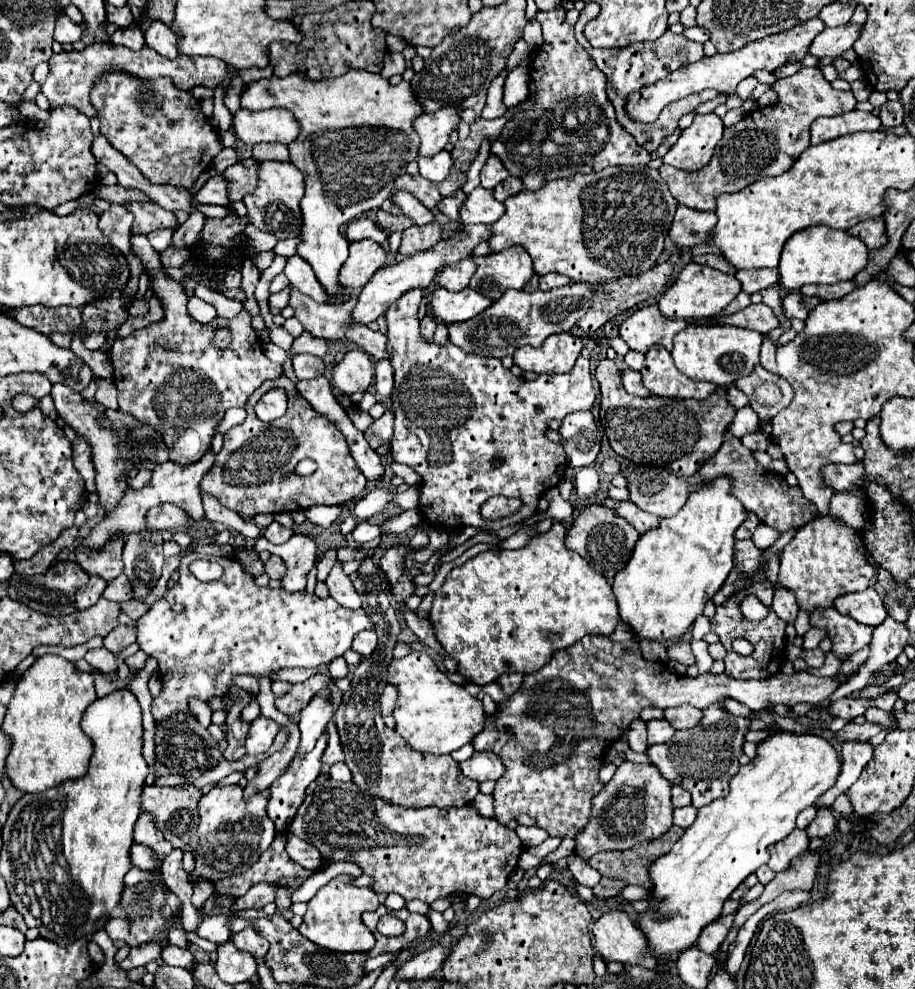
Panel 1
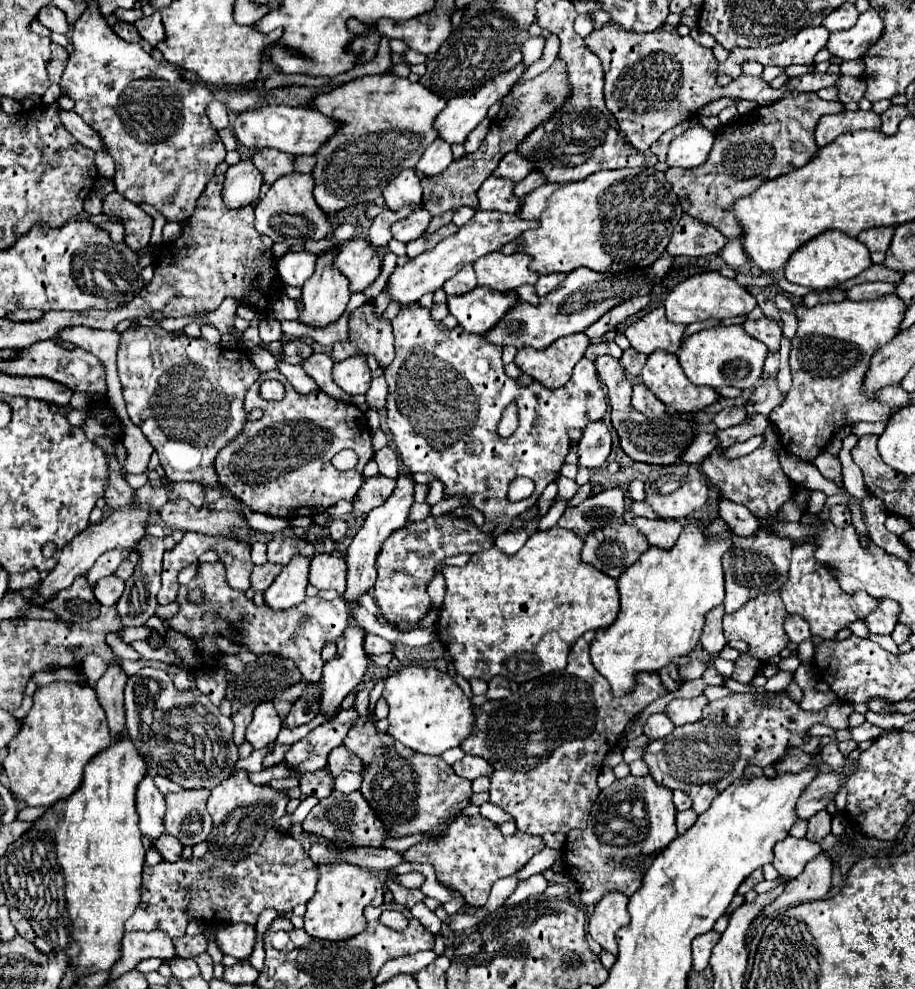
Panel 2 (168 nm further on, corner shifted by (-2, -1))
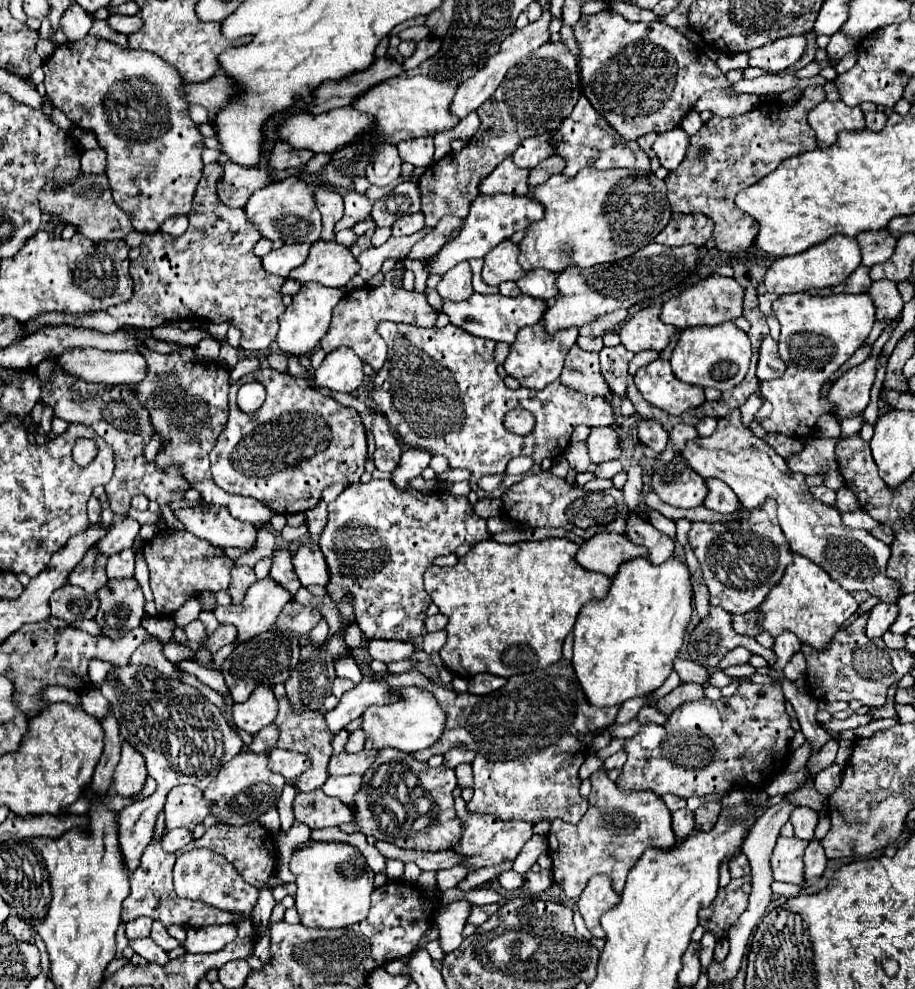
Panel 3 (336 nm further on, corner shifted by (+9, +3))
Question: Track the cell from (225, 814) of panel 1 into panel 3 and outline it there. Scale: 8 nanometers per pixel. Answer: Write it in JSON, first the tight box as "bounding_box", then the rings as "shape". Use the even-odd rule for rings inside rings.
{"bounding_box":[203,750,285,826],"shape":[[[249,750],[237,754],[231,762],[225,762],[221,766],[217,778],[203,792],[203,798],[213,800],[211,814],[217,818],[217,824],[243,826],[245,822],[251,822],[251,816],[253,820],[257,820],[267,810],[271,810],[281,798],[283,786],[285,786],[285,778],[267,768],[267,752],[255,754]]]}

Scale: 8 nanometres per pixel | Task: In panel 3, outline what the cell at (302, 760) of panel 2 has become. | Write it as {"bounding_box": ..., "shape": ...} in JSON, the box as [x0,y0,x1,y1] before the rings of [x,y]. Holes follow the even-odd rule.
{"bounding_box":[325,678,395,734],"shape":[[[363,678],[361,684],[357,684],[351,692],[341,696],[339,704],[333,710],[325,712],[329,734],[339,734],[339,730],[343,730],[357,716],[361,716],[369,706],[393,702],[395,696],[389,690],[391,688],[385,682],[373,682],[369,678]]]}

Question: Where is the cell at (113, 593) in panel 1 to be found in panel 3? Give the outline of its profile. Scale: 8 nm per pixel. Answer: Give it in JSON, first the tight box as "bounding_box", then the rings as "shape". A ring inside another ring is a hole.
{"bounding_box":[69,548,107,594],"shape":[[[91,548],[87,556],[69,574],[69,584],[81,586],[87,594],[97,594],[97,590],[101,590],[101,586],[105,586],[107,582],[105,564],[107,558],[99,556],[97,548]]]}

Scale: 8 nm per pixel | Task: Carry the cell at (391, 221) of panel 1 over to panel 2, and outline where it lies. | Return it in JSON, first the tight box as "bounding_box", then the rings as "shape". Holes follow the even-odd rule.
{"bounding_box":[392,210,432,242],"shape":[[[418,210],[416,214],[412,214],[412,218],[406,218],[406,220],[400,220],[396,222],[396,226],[392,226],[392,236],[398,240],[398,242],[412,242],[416,238],[420,238],[428,224],[430,224],[432,216],[428,214],[428,210]]]}

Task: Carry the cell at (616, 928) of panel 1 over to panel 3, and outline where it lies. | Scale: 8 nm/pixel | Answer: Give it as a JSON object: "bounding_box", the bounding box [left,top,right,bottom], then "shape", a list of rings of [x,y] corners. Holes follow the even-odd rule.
{"bounding_box":[579,876,619,938],"shape":[[[593,876],[587,882],[587,888],[579,896],[579,912],[589,928],[589,932],[595,938],[605,938],[605,932],[599,924],[599,918],[603,912],[611,910],[619,902],[619,894],[611,888],[611,878],[609,876]]]}

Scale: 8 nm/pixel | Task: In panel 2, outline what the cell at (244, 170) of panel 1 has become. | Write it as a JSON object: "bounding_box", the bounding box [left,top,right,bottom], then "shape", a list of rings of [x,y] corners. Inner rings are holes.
{"bounding_box":[254,148,294,184],"shape":[[[264,148],[254,156],[254,166],[262,172],[266,184],[274,184],[278,178],[294,172],[294,156],[274,148]]]}

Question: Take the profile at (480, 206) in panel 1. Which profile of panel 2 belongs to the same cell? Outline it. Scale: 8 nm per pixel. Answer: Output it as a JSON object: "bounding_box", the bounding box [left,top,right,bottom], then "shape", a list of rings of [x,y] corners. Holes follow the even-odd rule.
{"bounding_box":[478,176,522,214],"shape":[[[490,176],[478,190],[480,210],[500,210],[506,214],[520,212],[522,200],[514,196],[514,186],[516,182],[508,178]]]}

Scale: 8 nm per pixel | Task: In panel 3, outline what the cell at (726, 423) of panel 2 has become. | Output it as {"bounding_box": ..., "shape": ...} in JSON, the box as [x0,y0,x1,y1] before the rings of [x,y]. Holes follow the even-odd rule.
{"bounding_box":[695,418,717,436],"shape":[[[701,418],[695,428],[697,428],[699,436],[711,436],[715,430],[715,424],[717,424],[717,418]]]}

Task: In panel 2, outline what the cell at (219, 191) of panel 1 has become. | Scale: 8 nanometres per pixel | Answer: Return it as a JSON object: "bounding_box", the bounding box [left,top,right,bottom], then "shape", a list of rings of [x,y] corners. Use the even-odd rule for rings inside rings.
{"bounding_box":[222,160,264,208],"shape":[[[242,160],[230,166],[226,172],[226,182],[222,190],[224,204],[228,208],[240,208],[240,206],[252,204],[260,194],[262,182],[264,182],[262,174],[252,164],[252,160]]]}

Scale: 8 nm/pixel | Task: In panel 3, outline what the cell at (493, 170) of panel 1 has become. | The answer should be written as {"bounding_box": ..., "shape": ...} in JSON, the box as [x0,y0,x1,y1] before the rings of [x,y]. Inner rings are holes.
{"bounding_box":[511,134,553,170],"shape":[[[543,134],[543,136],[533,136],[533,138],[527,138],[525,142],[521,142],[517,152],[511,156],[511,160],[519,168],[531,170],[533,166],[537,166],[549,154],[553,154],[553,144],[551,144],[549,134]]]}

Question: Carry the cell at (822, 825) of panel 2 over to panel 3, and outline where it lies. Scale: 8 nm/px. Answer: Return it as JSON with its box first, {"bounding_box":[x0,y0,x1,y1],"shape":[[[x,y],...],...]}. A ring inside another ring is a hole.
{"bounding_box":[791,806,817,840],"shape":[[[797,806],[791,814],[791,824],[795,826],[795,836],[803,840],[811,840],[817,826],[817,812],[807,806]]]}

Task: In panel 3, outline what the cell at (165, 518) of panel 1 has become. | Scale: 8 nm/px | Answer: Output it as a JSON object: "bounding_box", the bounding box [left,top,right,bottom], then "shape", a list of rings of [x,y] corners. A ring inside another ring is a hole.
{"bounding_box":[173,506,257,550],"shape":[[[191,506],[173,512],[175,518],[185,526],[187,532],[195,534],[201,540],[211,542],[213,546],[237,546],[249,550],[255,544],[257,528],[249,522],[241,522],[229,514],[223,506]]]}

